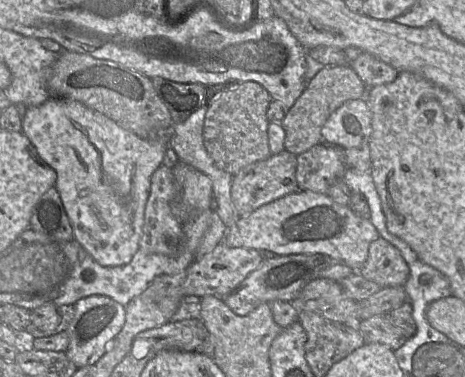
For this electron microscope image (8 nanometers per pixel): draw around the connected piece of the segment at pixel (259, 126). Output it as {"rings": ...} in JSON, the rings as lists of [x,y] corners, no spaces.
{"rings":[[[257,82],[229,83],[227,90],[208,102],[203,140],[215,165],[234,176],[246,166],[266,160],[272,155],[269,148],[267,111],[273,99]]]}

